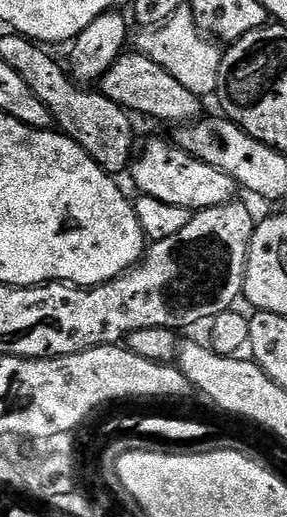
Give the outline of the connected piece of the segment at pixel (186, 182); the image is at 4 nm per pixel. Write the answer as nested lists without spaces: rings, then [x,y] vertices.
[[[168,138],[165,139],[151,140],[145,151],[138,150],[132,160],[133,183],[140,194],[155,197],[155,201],[167,201],[167,205],[183,205],[189,213],[234,202],[236,195],[233,194],[239,191],[236,181],[227,177],[227,173],[191,157]]]

